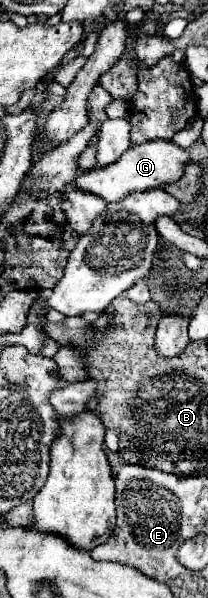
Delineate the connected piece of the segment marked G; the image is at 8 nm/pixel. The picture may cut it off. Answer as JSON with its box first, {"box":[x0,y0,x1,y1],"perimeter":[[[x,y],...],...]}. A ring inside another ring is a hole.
{"box":[74,140,190,204],"perimeter":[[[150,140],[146,144],[130,148],[126,154],[122,154],[118,158],[118,162],[112,162],[110,166],[82,172],[74,180],[74,186],[78,186],[84,192],[100,196],[108,204],[114,204],[114,202],[120,202],[122,198],[126,198],[126,194],[130,194],[130,192],[150,190],[150,188],[158,188],[158,186],[180,180],[180,176],[184,174],[184,164],[188,160],[190,160],[188,152],[178,148],[170,140]]]}

